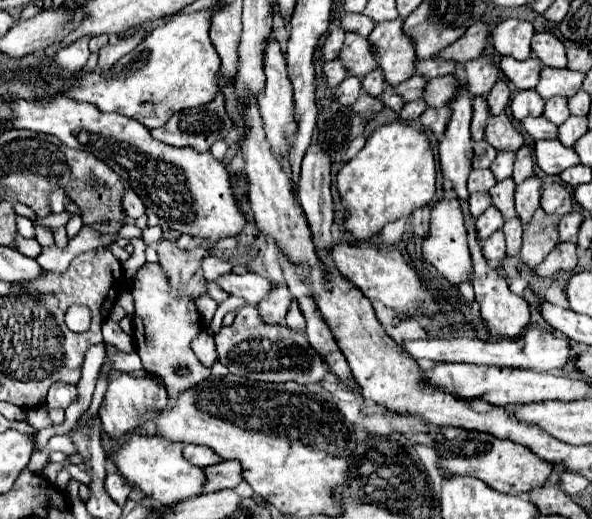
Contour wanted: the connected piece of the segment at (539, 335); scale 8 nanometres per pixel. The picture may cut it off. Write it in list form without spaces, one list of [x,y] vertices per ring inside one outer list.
[[[528,327],[518,339],[500,339],[500,341],[478,341],[478,339],[416,339],[400,343],[400,349],[410,355],[414,361],[430,359],[430,361],[458,361],[472,365],[498,365],[498,367],[514,367],[514,369],[532,369],[532,371],[554,371],[568,363],[570,345],[568,339],[556,337],[548,331]]]

